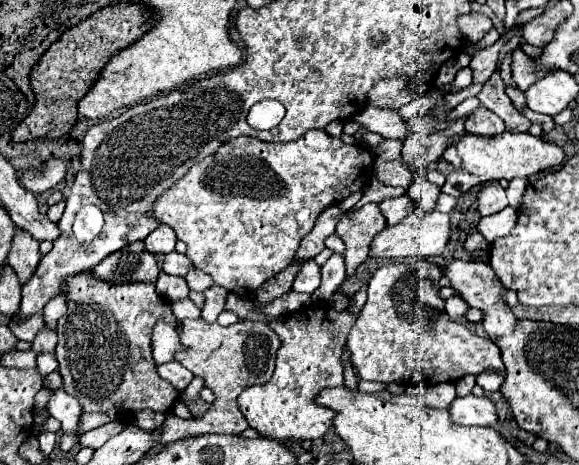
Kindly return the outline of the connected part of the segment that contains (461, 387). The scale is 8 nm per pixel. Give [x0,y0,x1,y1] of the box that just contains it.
[454,375,476,396]

